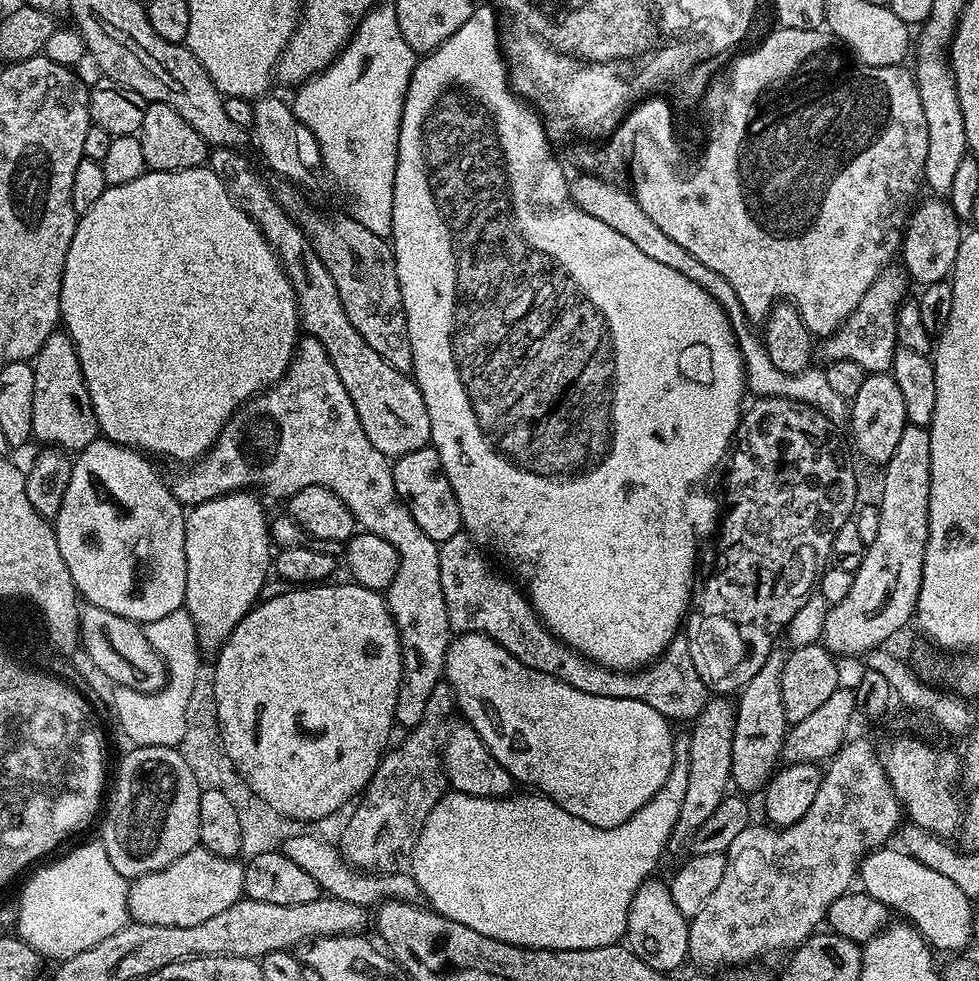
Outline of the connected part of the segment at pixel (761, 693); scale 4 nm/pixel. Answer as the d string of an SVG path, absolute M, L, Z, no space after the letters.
M774 650L766 658L762 670L750 678L746 687L741 688L735 701L736 721L732 743L732 778L741 793L759 793L771 780L773 772L781 763L780 751L788 737L789 722L784 709L784 662L785 653Z

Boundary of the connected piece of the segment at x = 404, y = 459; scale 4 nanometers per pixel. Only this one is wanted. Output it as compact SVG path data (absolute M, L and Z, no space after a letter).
M429 446L422 450L410 450L410 454L395 457L392 477L396 499L404 503L414 522L422 526L422 534L439 542L454 538L454 534L461 532L464 519L460 513L458 498L454 496L454 486L450 486L450 478L446 478L446 470L442 466L442 458L438 458L436 448Z

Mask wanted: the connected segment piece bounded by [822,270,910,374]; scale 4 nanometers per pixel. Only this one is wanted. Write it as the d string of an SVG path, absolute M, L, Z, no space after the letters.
M885 270L881 272L880 277L870 286L870 290L866 290L866 294L862 294L862 302L858 302L858 306L851 314L849 314L843 326L841 326L837 332L832 333L832 335L823 337L822 344L824 344L825 361L831 362L833 360L850 360L852 362L858 362L858 366L862 366L862 370L865 374L871 374L874 372L888 372L889 369L891 369L892 363L894 362L894 354L896 353L896 349L898 347L896 340L896 315L899 312L900 305L906 299L906 293L904 293L904 291L907 290L908 286L910 286L909 277L905 275L903 271L892 271L893 270Z

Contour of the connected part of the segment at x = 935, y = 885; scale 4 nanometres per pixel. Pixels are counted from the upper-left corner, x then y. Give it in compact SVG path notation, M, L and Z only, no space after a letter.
M892 847L878 848L860 861L859 887L867 892L870 898L887 904L893 913L901 912L904 916L913 916L916 919L915 931L927 943L929 940L932 944L949 948L952 954L959 953L962 895L958 886L945 875L928 869L899 847Z

